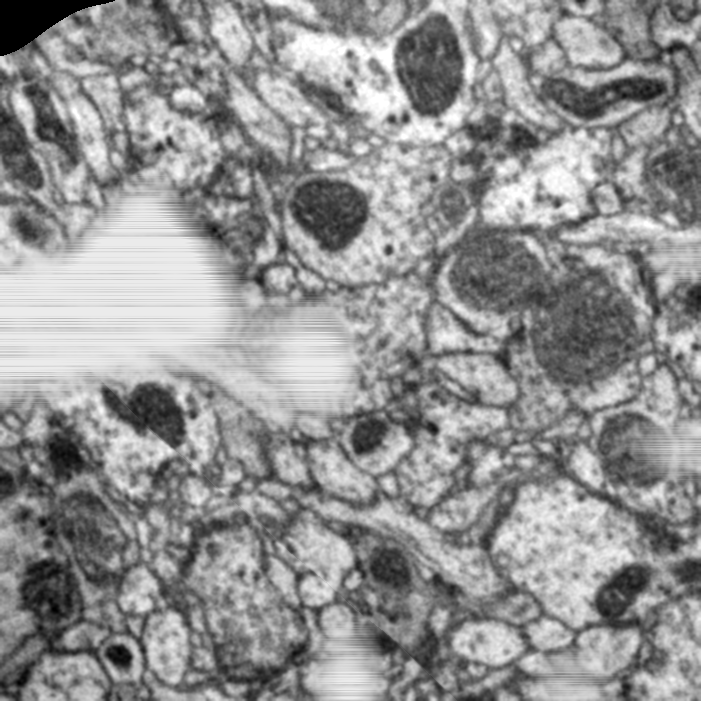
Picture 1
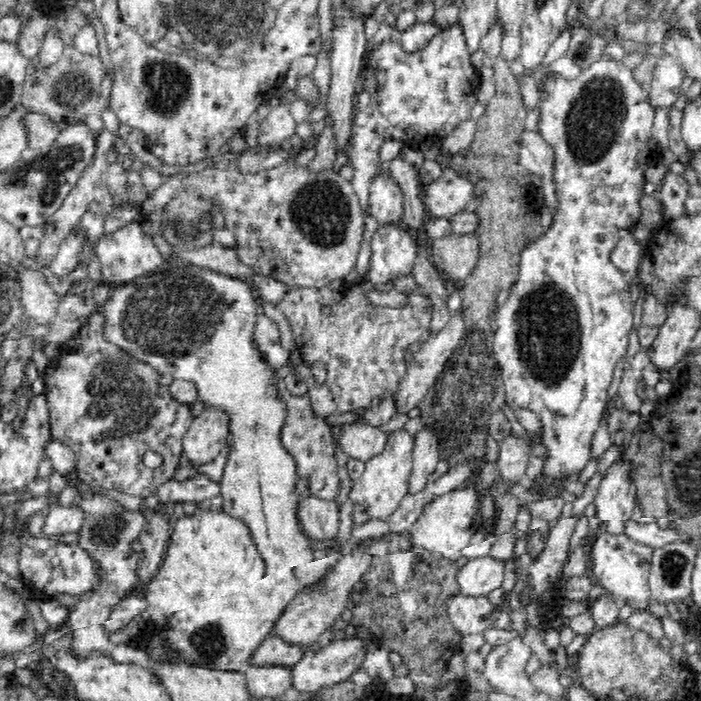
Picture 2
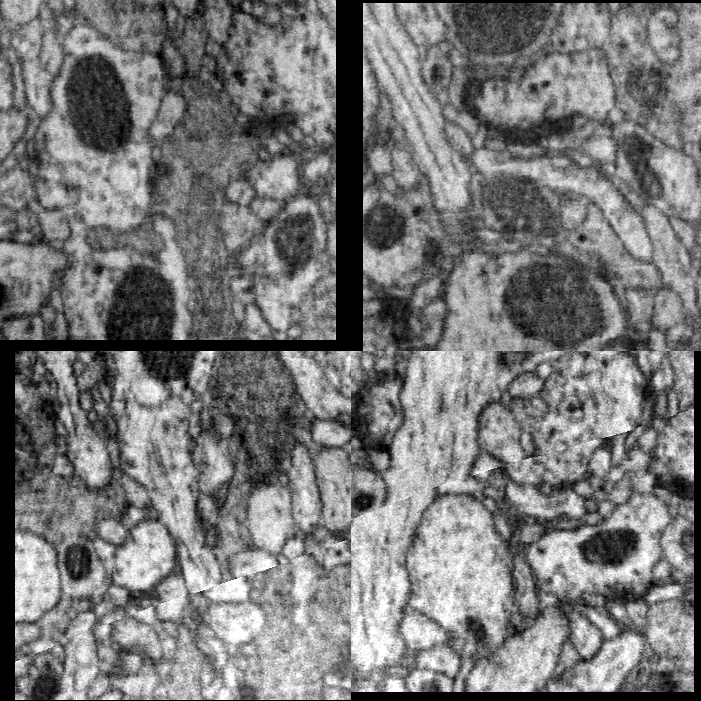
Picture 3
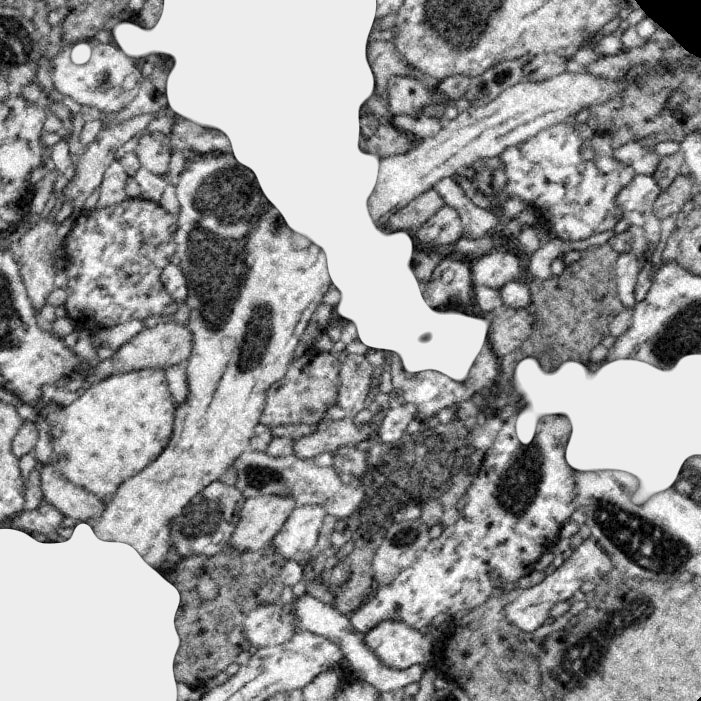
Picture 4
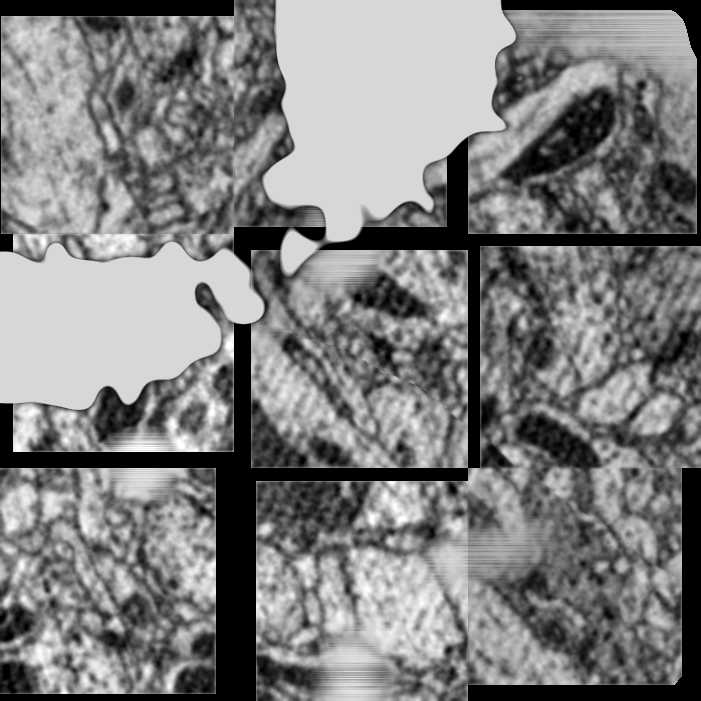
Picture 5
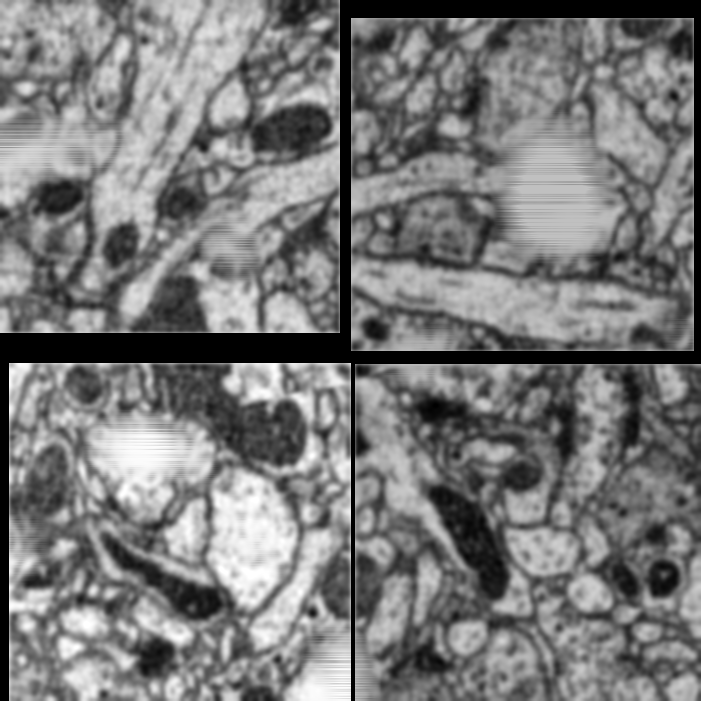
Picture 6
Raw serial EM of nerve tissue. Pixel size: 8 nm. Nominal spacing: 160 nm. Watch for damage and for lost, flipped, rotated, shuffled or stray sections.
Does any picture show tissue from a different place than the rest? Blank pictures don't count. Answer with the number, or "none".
none

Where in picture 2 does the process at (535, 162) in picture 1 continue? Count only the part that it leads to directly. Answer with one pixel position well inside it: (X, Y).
(127, 254)

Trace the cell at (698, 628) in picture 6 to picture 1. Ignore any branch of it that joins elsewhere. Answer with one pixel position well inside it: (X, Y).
(63, 694)

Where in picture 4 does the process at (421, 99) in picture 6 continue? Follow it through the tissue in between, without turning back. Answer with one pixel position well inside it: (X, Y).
(642, 193)

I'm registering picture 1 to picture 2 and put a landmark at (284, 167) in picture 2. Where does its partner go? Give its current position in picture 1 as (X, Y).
(346, 170)

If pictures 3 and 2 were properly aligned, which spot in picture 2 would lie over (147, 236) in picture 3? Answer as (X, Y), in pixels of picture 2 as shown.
(539, 256)

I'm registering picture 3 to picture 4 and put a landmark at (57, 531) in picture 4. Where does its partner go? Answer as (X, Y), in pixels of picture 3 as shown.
(441, 671)

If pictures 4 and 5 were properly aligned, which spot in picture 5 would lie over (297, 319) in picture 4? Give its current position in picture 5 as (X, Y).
(338, 418)

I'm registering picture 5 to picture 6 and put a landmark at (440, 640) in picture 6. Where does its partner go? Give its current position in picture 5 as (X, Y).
(567, 527)

